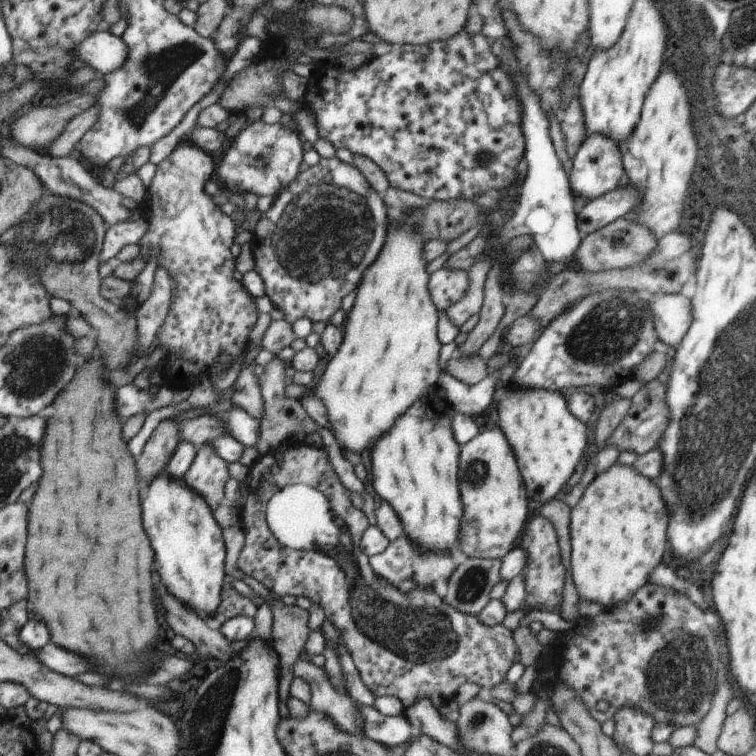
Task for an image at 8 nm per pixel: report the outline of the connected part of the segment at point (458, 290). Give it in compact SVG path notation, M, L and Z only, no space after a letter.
M443 267L433 272L430 294L438 310L445 311L450 305L465 297L470 284L469 273L464 269Z

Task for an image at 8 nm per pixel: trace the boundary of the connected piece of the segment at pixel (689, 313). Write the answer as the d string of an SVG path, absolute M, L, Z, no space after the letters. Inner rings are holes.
M682 293L654 295L650 298L657 334L670 350L682 342L693 321L693 304Z

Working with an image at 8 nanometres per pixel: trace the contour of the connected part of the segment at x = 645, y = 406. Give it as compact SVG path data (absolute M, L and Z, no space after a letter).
M657 378L647 382L639 392L632 397L632 406L624 420L608 439L606 447L618 446L620 452L635 451L638 455L656 448L670 422L670 409L667 403L667 386L664 379Z

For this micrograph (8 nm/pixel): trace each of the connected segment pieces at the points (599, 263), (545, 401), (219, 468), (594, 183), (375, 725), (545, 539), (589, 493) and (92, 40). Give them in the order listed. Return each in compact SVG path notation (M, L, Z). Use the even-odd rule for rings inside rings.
M628 217L617 218L614 222L603 226L596 232L584 236L577 246L572 264L575 270L584 268L588 272L598 270L609 271L612 269L625 269L644 263L657 248L659 240L655 234L638 221L629 220Z
M506 382L502 388L496 388L494 392L494 404L498 414L497 426L502 426L506 438L513 450L518 450L517 462L522 462L522 478L526 478L526 486L529 489L530 498L534 498L536 505L545 504L553 500L554 496L562 490L566 480L572 476L582 454L586 448L586 426L581 420L576 420L566 406L566 400L560 392L552 390L518 390L510 382Z
M205 443L198 449L183 482L190 490L197 491L215 512L225 503L224 489L228 479L228 463L212 450L210 444Z
M589 134L572 158L572 170L569 176L571 190L576 195L587 198L587 202L601 194L613 191L620 185L620 177L624 174L623 160L619 144L608 135Z
M358 704L356 706L364 720L362 732L367 738L386 748L396 748L412 738L414 729L404 715L384 716L372 706Z
M541 514L536 515L522 537L522 548L527 552L527 563L522 573L525 574L525 589L527 604L531 607L542 606L549 611L560 604L562 588L564 588L564 566L562 566L559 540L554 525Z
M619 461L597 474L583 494L569 514L571 576L581 598L598 602L606 609L607 606L623 603L628 596L647 584L650 571L662 560L668 548L668 510L657 482L640 474L632 465Z
M103 29L86 38L86 41L74 50L74 54L91 65L98 74L113 74L128 62L130 48L124 37Z

